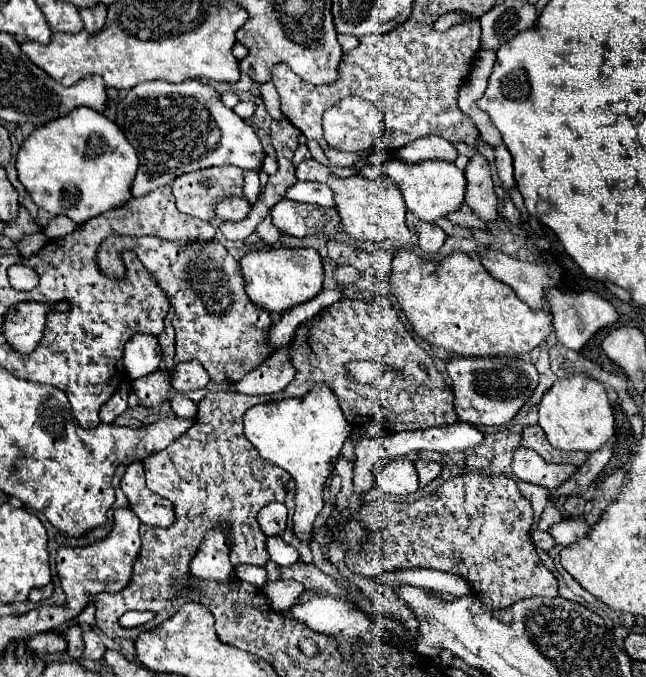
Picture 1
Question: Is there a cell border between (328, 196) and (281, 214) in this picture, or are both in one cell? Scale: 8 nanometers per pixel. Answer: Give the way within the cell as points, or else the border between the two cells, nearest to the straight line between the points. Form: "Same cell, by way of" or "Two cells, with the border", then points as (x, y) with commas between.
Two cells, with the border (285, 198), (292, 199), (292, 201), (317, 205), (320, 207), (335, 208)

